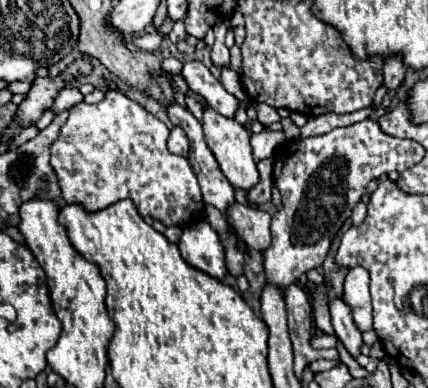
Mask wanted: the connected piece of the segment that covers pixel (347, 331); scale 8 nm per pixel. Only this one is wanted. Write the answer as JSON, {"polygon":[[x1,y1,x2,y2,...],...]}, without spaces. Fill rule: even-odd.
{"polygon":[[334,299,330,303,330,317,332,317,332,327,334,333,338,335,338,339,344,343,344,347,348,349,348,353,356,359,360,355,360,347,362,347,362,335,356,329,350,309,342,299]]}

